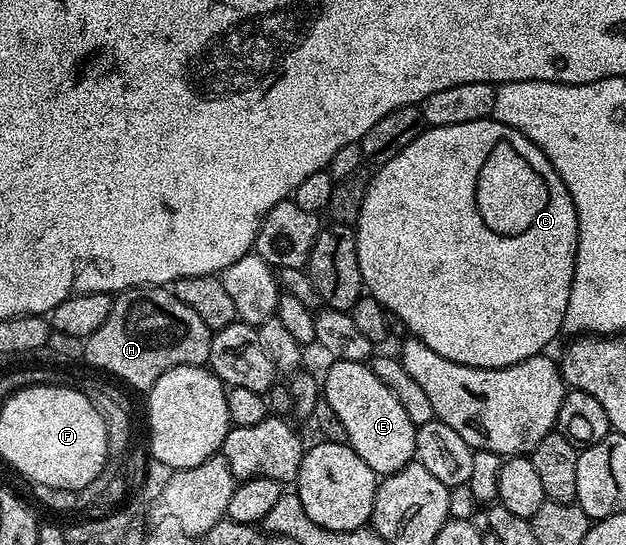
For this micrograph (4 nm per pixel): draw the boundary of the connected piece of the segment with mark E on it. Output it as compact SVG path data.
M337 360L332 364L325 378L323 374L323 400L339 416L345 429L345 442L361 457L363 464L378 476L384 476L414 461L417 425L407 416L403 404L395 400L395 392L364 362Z

